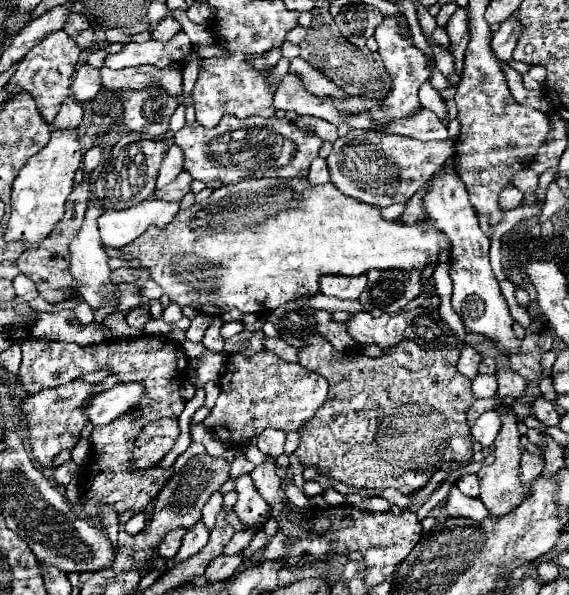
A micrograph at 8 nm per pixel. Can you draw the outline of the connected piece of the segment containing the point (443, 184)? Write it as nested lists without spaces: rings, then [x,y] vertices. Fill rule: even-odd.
[[[453,168],[443,170],[435,176],[429,194],[425,196],[425,208],[427,216],[437,222],[437,230],[441,230],[449,244],[451,244],[451,278],[453,278],[453,308],[463,320],[465,328],[469,332],[479,332],[483,336],[489,336],[495,340],[497,348],[503,352],[517,352],[519,340],[513,336],[511,324],[513,318],[509,314],[507,300],[503,298],[499,284],[493,276],[491,264],[489,264],[489,238],[479,228],[477,214],[469,202],[467,188],[461,184],[461,178]]]

